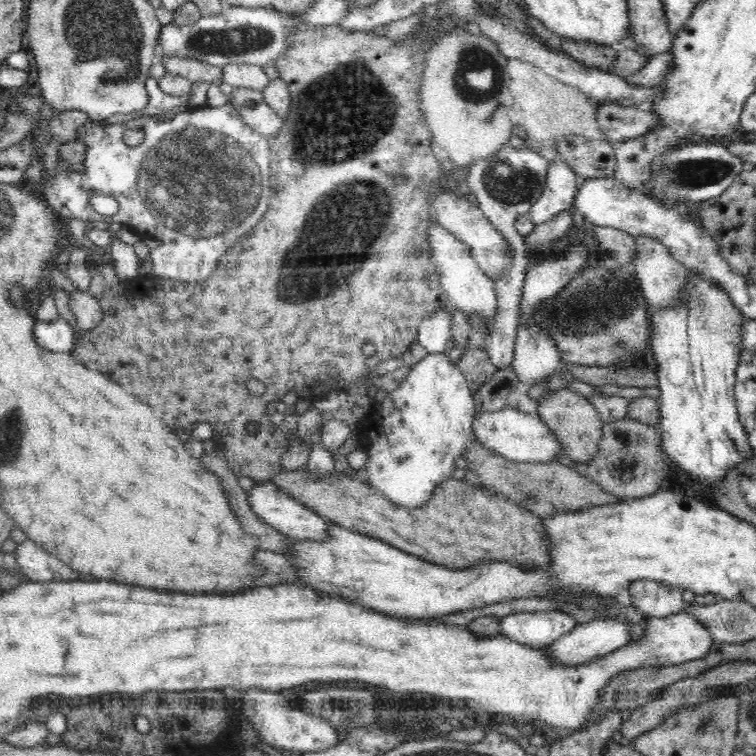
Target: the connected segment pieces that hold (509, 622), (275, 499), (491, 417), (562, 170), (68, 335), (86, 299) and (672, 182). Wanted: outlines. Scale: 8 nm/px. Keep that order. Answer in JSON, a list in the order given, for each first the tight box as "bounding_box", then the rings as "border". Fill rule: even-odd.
[{"bounding_box":[499,612,578,647],"border":[[[519,612],[499,620],[504,637],[528,647],[546,646],[578,626],[565,612]]]},{"bounding_box":[248,480,328,541],"border":[[[272,480],[256,483],[248,492],[248,503],[250,509],[257,514],[266,524],[269,524],[274,530],[289,536],[292,539],[303,541],[304,539],[323,541],[327,537],[328,521],[308,509],[298,500],[290,497],[290,494],[284,489],[274,485]]]},{"bounding_box":[473,407,562,462],"border":[[[505,407],[494,412],[476,412],[473,421],[473,437],[498,456],[516,462],[550,462],[562,455],[560,443],[538,414]]]},{"bounding_box":[527,160,585,225],"border":[[[554,160],[547,170],[542,194],[533,202],[527,213],[530,220],[539,225],[547,223],[557,214],[572,208],[579,187],[585,182],[563,160]]]},{"bounding_box":[34,317,74,353],"border":[[[60,317],[53,321],[34,322],[34,341],[55,353],[71,352],[74,348],[74,328]]]},{"bounding_box":[69,290,103,331],"border":[[[86,290],[74,291],[69,296],[69,307],[74,315],[78,328],[82,331],[96,328],[103,317],[99,299],[90,295]]]},{"bounding_box":[646,142,746,203],"border":[[[686,142],[684,146],[663,154],[651,165],[650,178],[646,183],[664,197],[678,202],[696,203],[720,196],[746,167],[738,156],[719,142]]]}]

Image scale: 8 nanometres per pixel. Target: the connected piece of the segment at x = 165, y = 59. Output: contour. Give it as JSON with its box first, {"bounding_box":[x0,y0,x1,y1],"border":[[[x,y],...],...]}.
{"bounding_box":[159,55,222,84],"border":[[[159,55],[161,63],[164,65],[168,74],[183,76],[193,83],[198,81],[206,81],[212,84],[222,84],[222,69],[221,67],[208,64],[206,61],[176,57],[176,55]]]}

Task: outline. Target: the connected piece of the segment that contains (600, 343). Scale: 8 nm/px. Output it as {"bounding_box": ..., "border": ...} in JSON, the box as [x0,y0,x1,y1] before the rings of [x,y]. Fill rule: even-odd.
{"bounding_box":[533,263,649,367],"border":[[[624,263],[615,269],[606,266],[579,272],[558,294],[541,302],[533,320],[547,330],[564,363],[610,367],[626,360],[630,364],[646,354],[649,309],[631,265]]]}

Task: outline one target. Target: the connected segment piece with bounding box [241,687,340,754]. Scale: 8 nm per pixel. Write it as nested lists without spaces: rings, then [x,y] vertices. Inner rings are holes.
[[[252,687],[246,691],[242,700],[244,702],[242,702],[241,715],[252,722],[260,740],[272,748],[283,748],[303,754],[323,751],[340,742],[336,733],[338,729],[326,719],[316,718],[315,715],[308,714],[302,708],[292,709],[292,706],[288,705],[288,699],[278,692]]]

